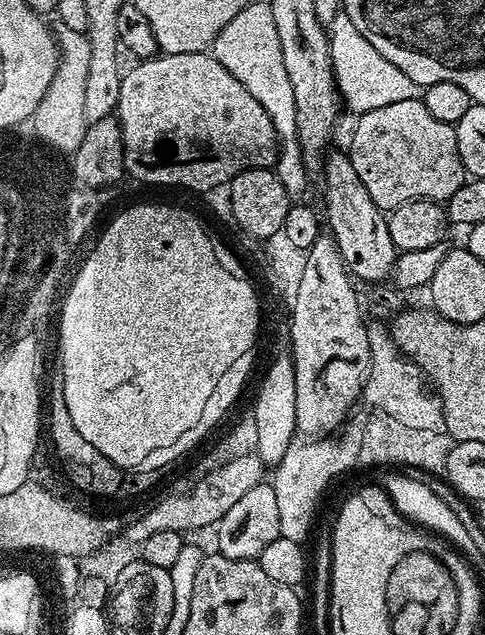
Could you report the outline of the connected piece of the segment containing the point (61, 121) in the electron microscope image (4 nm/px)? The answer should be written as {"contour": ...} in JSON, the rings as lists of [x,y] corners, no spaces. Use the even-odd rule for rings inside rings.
{"contour":[[[61,24],[52,29],[53,39],[57,42],[57,69],[47,94],[39,102],[41,111],[37,116],[37,128],[41,135],[49,137],[54,144],[63,148],[76,148],[78,141],[83,140],[87,127],[83,118],[83,93],[87,86],[87,69],[91,63],[91,46],[84,31],[76,32],[69,24]]]}

